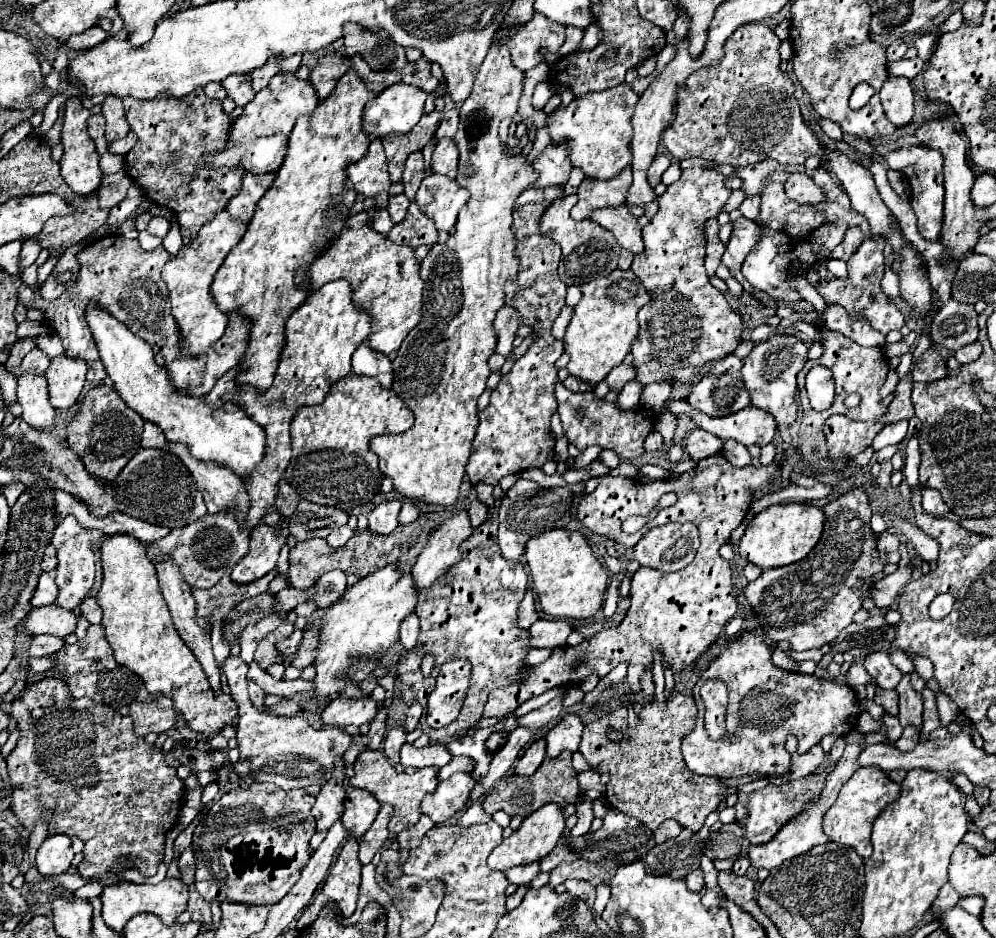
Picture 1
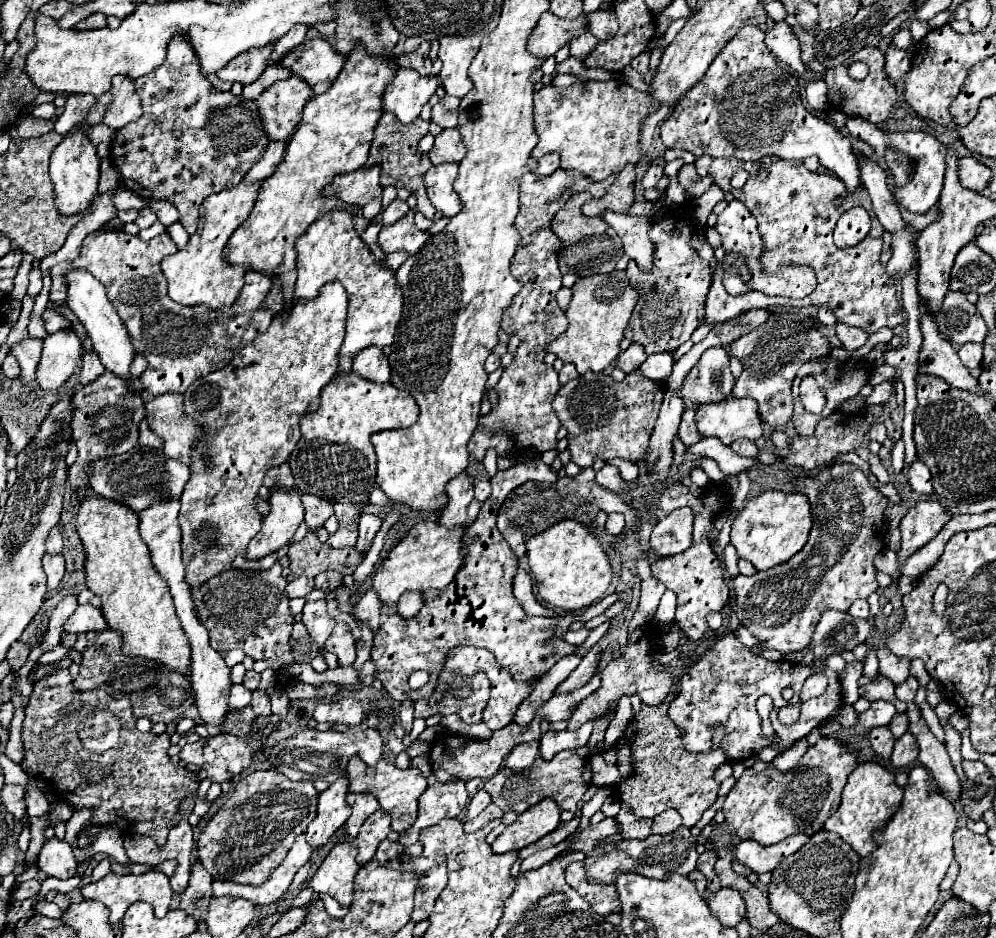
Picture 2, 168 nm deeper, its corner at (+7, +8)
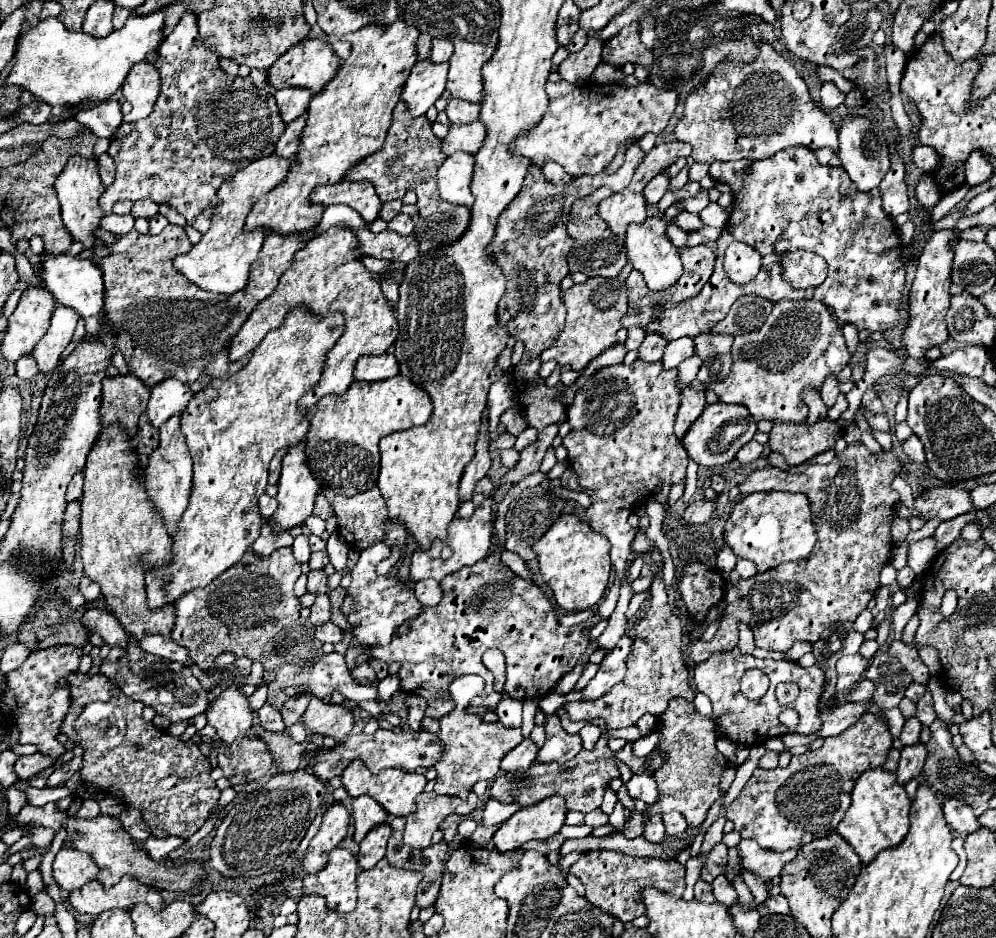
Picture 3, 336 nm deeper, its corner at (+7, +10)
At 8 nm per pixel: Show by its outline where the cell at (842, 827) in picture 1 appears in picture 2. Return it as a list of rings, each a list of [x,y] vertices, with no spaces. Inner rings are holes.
[[[860,762],[854,772],[848,776],[848,782],[842,790],[842,802],[836,812],[826,820],[824,828],[836,832],[844,842],[848,842],[860,856],[866,856],[876,850],[872,840],[872,830],[884,826],[892,812],[902,800],[902,788],[894,782],[894,774],[880,766],[878,762]]]

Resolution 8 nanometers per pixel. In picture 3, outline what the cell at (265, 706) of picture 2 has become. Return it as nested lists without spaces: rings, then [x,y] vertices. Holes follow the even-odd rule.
[[[264,704],[258,710],[258,718],[260,718],[260,726],[264,730],[270,730],[270,732],[284,732],[286,730],[286,724],[282,720],[282,714],[278,710],[272,710],[270,704]]]

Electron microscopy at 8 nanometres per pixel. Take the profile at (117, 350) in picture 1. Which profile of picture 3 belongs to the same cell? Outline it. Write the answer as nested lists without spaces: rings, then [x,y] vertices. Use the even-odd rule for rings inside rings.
[[[42,254],[40,260],[40,278],[48,292],[56,298],[58,304],[74,308],[86,322],[86,332],[90,336],[100,336],[100,312],[104,312],[104,280],[102,270],[82,256],[70,256],[70,254]]]

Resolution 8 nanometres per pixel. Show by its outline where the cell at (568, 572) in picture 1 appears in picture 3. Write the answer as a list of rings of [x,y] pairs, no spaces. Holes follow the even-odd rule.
[[[574,514],[560,516],[552,528],[534,544],[534,552],[538,554],[540,574],[552,588],[560,608],[568,612],[588,610],[602,600],[612,570],[610,546],[602,534],[594,532],[588,526],[588,522],[580,520]]]

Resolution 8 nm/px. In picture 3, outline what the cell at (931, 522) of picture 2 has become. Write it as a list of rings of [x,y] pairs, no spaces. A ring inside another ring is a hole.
[[[950,486],[926,490],[920,498],[916,498],[916,508],[920,510],[922,520],[930,520],[934,516],[938,516],[940,520],[950,520],[972,510],[970,490]]]

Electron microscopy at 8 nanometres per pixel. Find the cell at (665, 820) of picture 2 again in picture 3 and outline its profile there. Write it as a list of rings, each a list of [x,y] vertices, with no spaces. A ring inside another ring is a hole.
[[[680,812],[664,814],[662,820],[664,820],[664,826],[666,826],[666,834],[668,836],[680,836],[688,828],[688,824],[684,822],[684,816]]]

